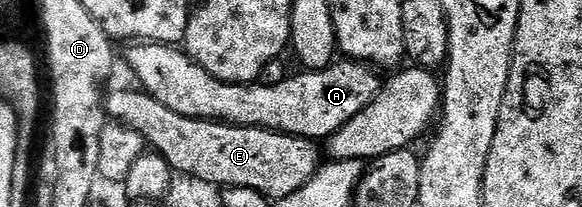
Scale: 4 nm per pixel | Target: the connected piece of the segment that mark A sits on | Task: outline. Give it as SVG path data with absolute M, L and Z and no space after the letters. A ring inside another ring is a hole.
M142 42L128 47L129 66L133 74L138 78L140 89L150 94L163 108L171 108L171 112L179 112L179 116L188 118L205 118L209 122L225 122L229 126L254 126L264 130L274 130L280 134L290 134L300 138L311 138L314 140L327 140L347 120L359 116L371 100L381 90L382 79L377 78L378 71L374 67L356 60L337 60L332 66L325 70L312 72L300 72L294 78L285 78L274 86L261 86L262 84L236 84L233 82L220 82L213 78L194 62L184 49L173 44L162 44L159 42Z

